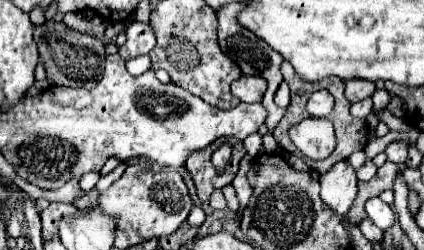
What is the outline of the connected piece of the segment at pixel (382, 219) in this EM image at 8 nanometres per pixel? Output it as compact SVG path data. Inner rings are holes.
M371 198L371 200L367 200L367 202L365 202L365 212L367 212L367 216L369 216L381 230L389 228L389 226L393 224L393 218L395 218L391 206L385 204L381 198Z

